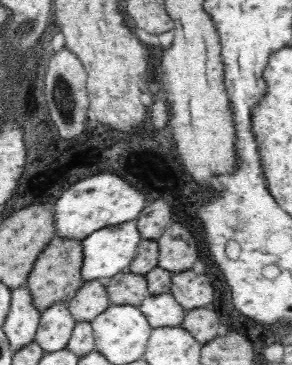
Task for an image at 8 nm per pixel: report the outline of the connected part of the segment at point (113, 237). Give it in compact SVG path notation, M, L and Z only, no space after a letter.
M135 220L107 226L87 236L81 241L83 256L81 277L83 282L105 281L118 274L130 272L130 264L134 261L140 239Z

